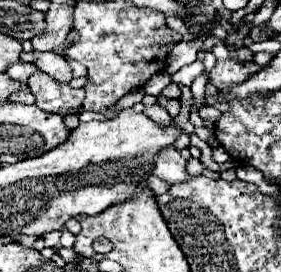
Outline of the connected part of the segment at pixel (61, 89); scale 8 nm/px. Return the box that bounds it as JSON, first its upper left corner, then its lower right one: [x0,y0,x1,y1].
[28,72,84,114]

